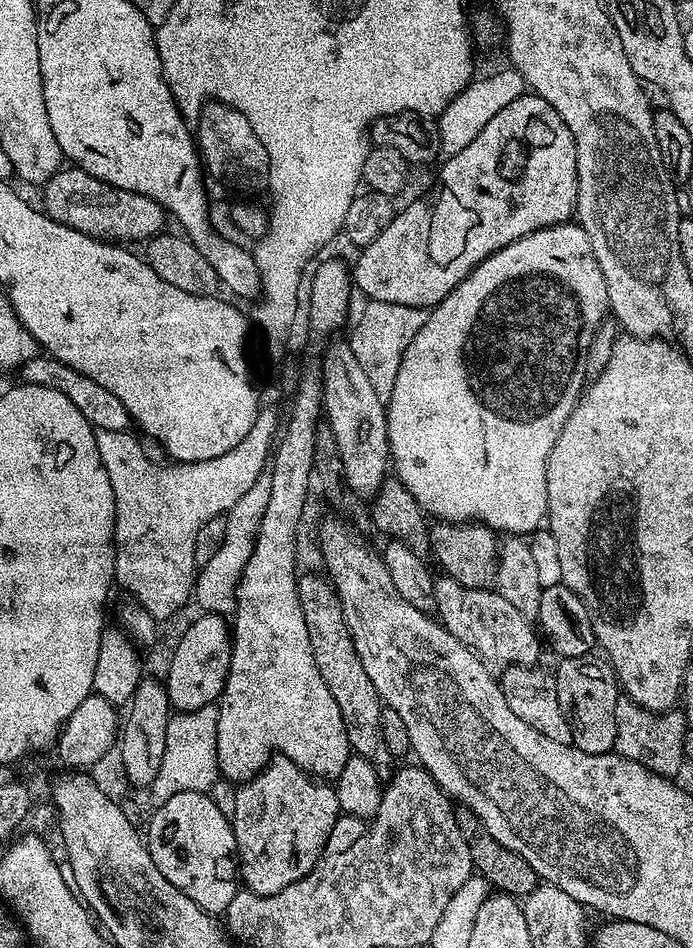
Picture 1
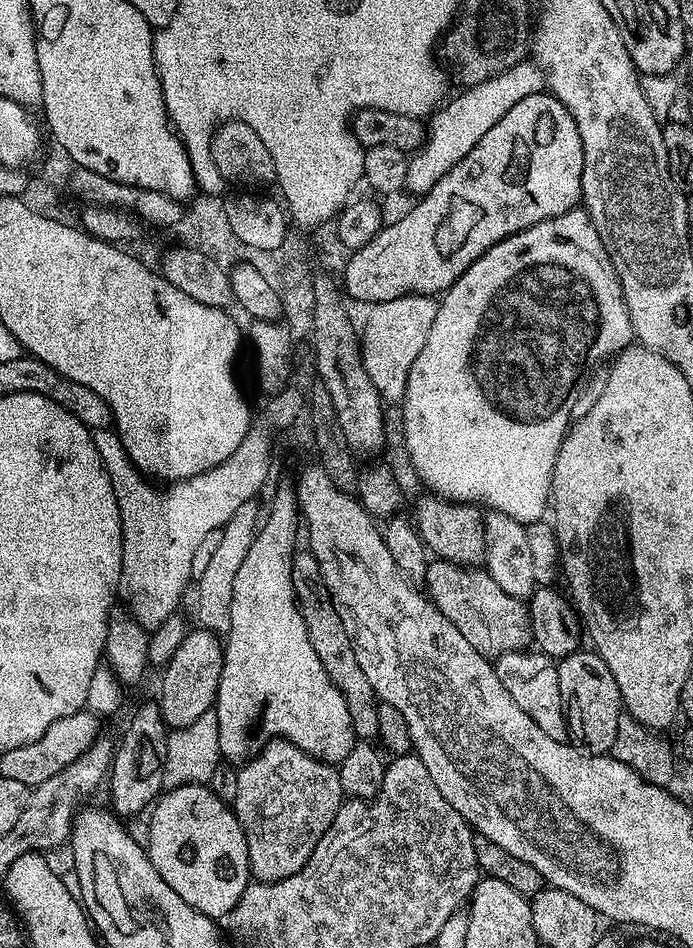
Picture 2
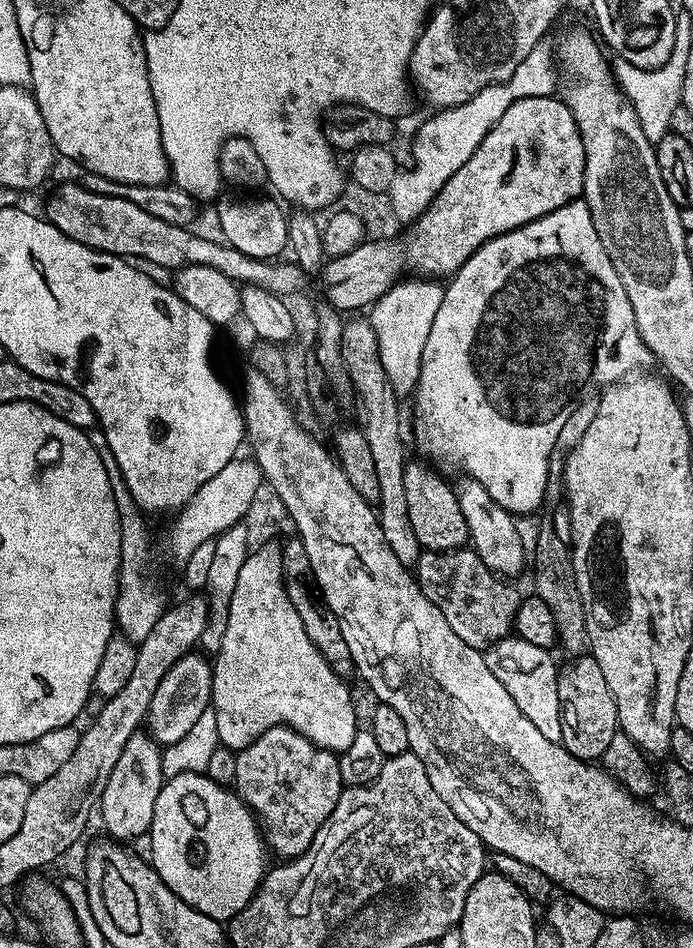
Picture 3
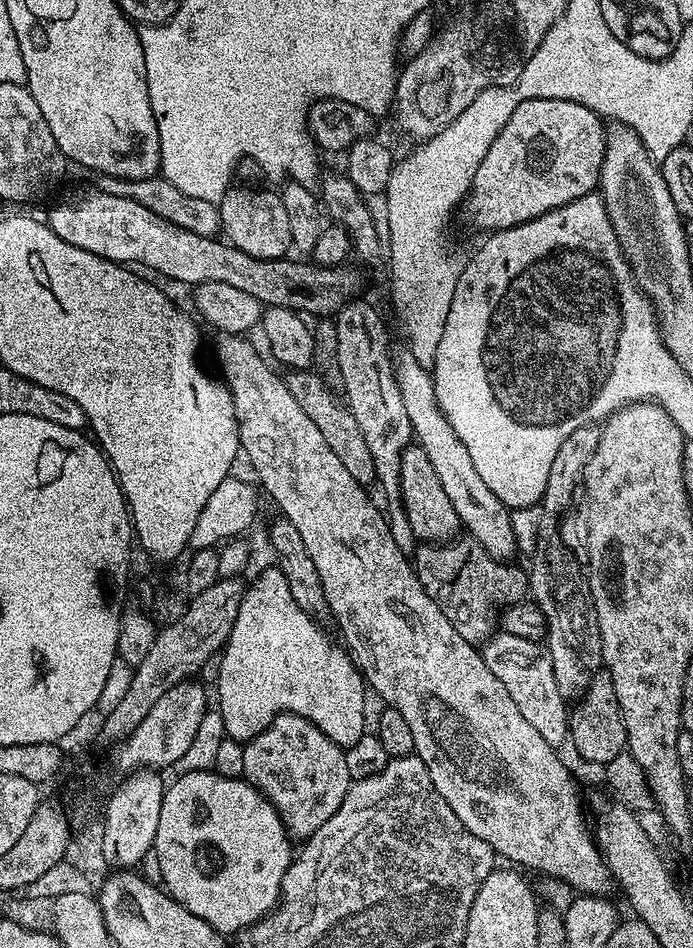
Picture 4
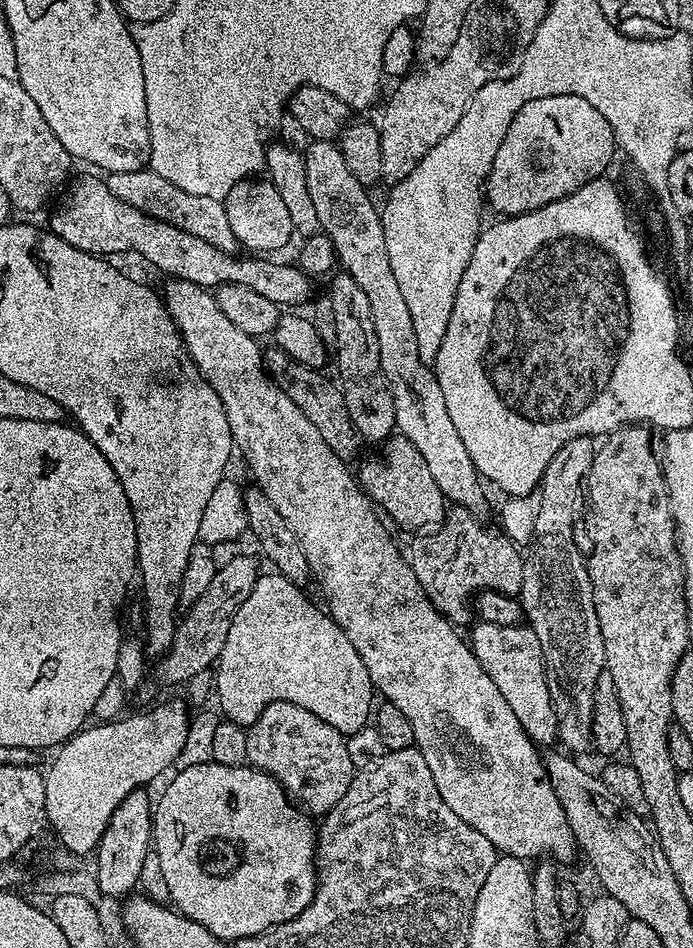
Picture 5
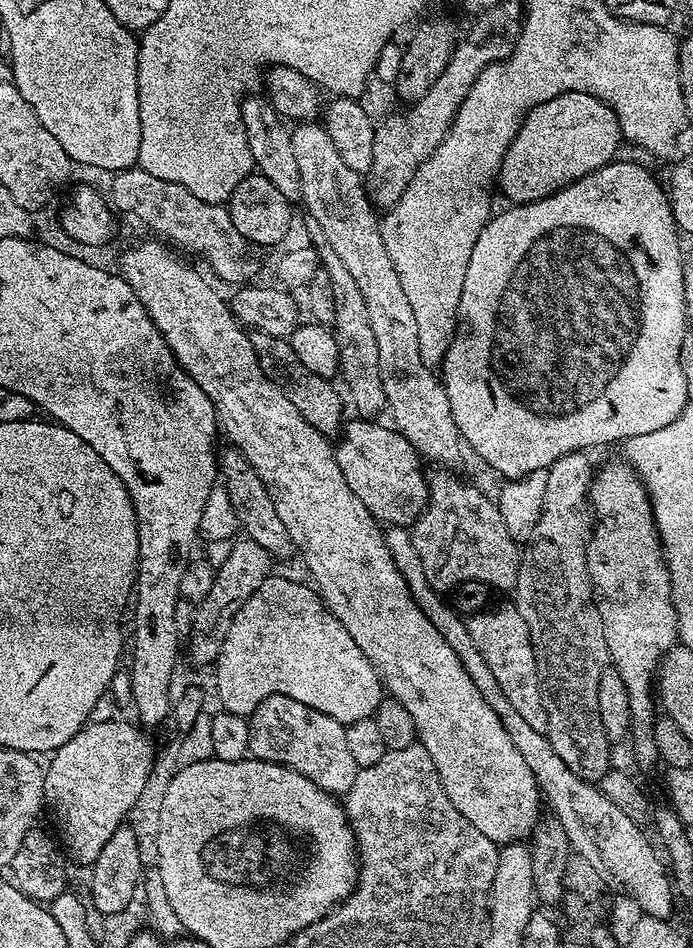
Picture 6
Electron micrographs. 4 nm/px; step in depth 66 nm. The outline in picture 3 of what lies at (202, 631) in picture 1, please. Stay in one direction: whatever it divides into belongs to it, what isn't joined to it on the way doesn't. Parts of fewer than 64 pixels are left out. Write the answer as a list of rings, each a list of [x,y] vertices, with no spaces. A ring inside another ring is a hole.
[[[193,650],[176,663],[162,682],[158,682],[146,721],[147,731],[157,744],[167,746],[186,738],[199,716],[209,711],[212,702],[212,665],[213,661],[207,655]]]

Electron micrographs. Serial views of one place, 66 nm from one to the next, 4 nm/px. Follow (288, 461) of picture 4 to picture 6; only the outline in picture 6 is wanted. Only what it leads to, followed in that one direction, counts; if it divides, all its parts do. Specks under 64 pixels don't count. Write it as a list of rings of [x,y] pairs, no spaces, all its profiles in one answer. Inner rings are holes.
[[[156,238],[151,239],[146,241],[141,248],[125,250],[124,269],[122,269],[124,280],[132,287],[134,294],[138,294],[138,300],[142,302],[142,306],[166,338],[166,342],[177,362],[190,374],[190,378],[194,378],[194,382],[198,382],[198,386],[202,386],[206,398],[210,398],[210,402],[216,408],[218,424],[223,435],[225,432],[232,439],[229,440],[231,447],[238,449],[248,459],[250,466],[254,466],[258,478],[262,478],[266,490],[270,490],[270,498],[274,498],[274,510],[278,510],[278,515],[282,518],[282,526],[286,526],[286,530],[290,530],[290,538],[295,551],[304,555],[304,564],[308,567],[309,574],[312,575],[313,581],[311,580],[311,583],[320,593],[324,605],[328,607],[330,614],[334,614],[334,618],[338,618],[338,622],[342,622],[342,626],[346,626],[346,634],[350,634],[350,638],[354,638],[354,646],[358,646],[358,650],[362,650],[362,654],[366,654],[370,666],[374,666],[374,670],[380,676],[383,691],[391,699],[402,702],[402,706],[406,706],[407,712],[410,713],[410,718],[414,718],[417,741],[424,747],[426,754],[430,754],[430,762],[434,762],[434,770],[438,770],[442,790],[446,790],[446,798],[450,798],[454,810],[458,810],[458,814],[462,814],[462,818],[466,818],[466,822],[470,822],[470,826],[474,826],[474,830],[482,830],[482,834],[486,834],[486,838],[490,838],[490,842],[494,842],[498,846],[527,841],[536,828],[536,823],[542,819],[542,811],[540,812],[542,793],[539,786],[536,785],[534,774],[530,774],[530,766],[526,766],[526,758],[522,758],[522,754],[518,754],[518,746],[514,746],[514,742],[510,742],[510,734],[506,734],[506,726],[502,726],[498,714],[494,714],[494,710],[490,710],[490,702],[486,702],[486,698],[482,698],[482,694],[478,692],[478,686],[474,686],[474,682],[470,682],[470,674],[466,674],[466,666],[462,666],[462,662],[458,658],[458,654],[454,654],[450,642],[446,642],[446,638],[442,638],[442,634],[438,632],[434,622],[430,622],[430,618],[426,618],[426,614],[422,614],[418,602],[412,597],[406,586],[406,578],[402,578],[394,558],[390,558],[390,550],[384,541],[385,529],[382,527],[381,521],[372,516],[370,510],[366,510],[366,506],[362,506],[358,494],[354,494],[354,490],[350,490],[346,478],[342,478],[342,470],[338,470],[338,462],[336,461],[336,450],[330,443],[329,437],[324,436],[318,430],[314,430],[314,426],[310,426],[310,422],[306,422],[306,418],[302,418],[302,414],[298,414],[294,402],[290,402],[290,398],[286,398],[286,394],[282,394],[282,390],[278,386],[274,386],[274,382],[270,382],[270,378],[266,378],[266,374],[262,374],[262,366],[256,357],[251,335],[237,322],[229,301],[225,297],[223,300],[208,285],[209,277],[207,275],[204,277],[198,269],[191,268],[186,261],[179,260],[167,248],[167,246],[169,247],[167,243]]]

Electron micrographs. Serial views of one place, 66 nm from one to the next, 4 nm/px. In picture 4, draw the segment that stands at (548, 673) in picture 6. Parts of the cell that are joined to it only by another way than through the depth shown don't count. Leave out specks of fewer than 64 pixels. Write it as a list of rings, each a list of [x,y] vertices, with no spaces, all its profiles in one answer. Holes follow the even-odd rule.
[[[581,423],[579,428],[574,430],[558,446],[558,454],[554,454],[554,462],[550,462],[550,478],[546,478],[546,490],[543,498],[540,499],[539,507],[543,510],[539,513],[537,544],[532,548],[530,559],[532,565],[527,565],[528,591],[531,599],[540,607],[541,614],[544,615],[544,625],[548,628],[546,637],[546,647],[550,654],[550,662],[554,668],[554,682],[557,683],[558,690],[565,698],[579,698],[583,696],[588,688],[589,681],[592,680],[595,672],[601,671],[604,655],[602,654],[602,642],[600,641],[600,631],[596,625],[596,613],[592,610],[592,596],[588,593],[588,581],[585,569],[576,561],[574,553],[568,549],[566,541],[560,537],[559,516],[572,504],[572,495],[577,495],[578,485],[584,475],[584,466],[588,464],[598,448],[598,438],[600,428],[597,425]]]

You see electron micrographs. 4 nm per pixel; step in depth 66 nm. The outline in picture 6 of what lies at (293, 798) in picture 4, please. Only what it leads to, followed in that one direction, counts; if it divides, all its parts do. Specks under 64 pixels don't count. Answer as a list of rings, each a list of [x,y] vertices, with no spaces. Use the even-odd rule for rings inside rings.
[[[274,694],[252,711],[248,729],[248,750],[255,759],[284,764],[310,778],[314,786],[333,794],[346,794],[354,786],[358,769],[346,743],[346,727],[330,718],[330,714],[306,706],[306,702],[294,702],[294,698]]]

